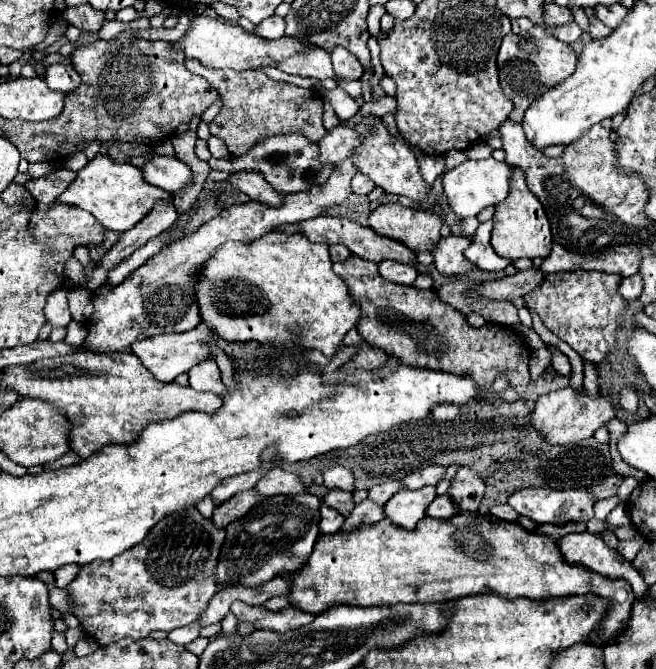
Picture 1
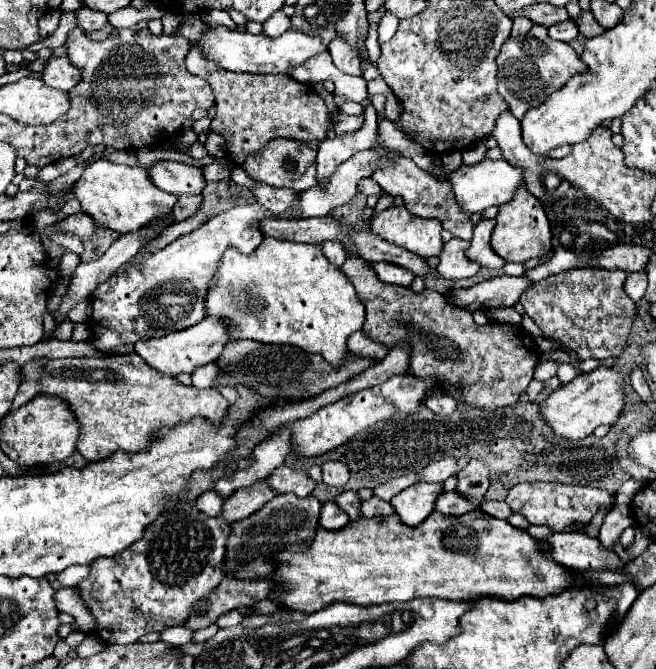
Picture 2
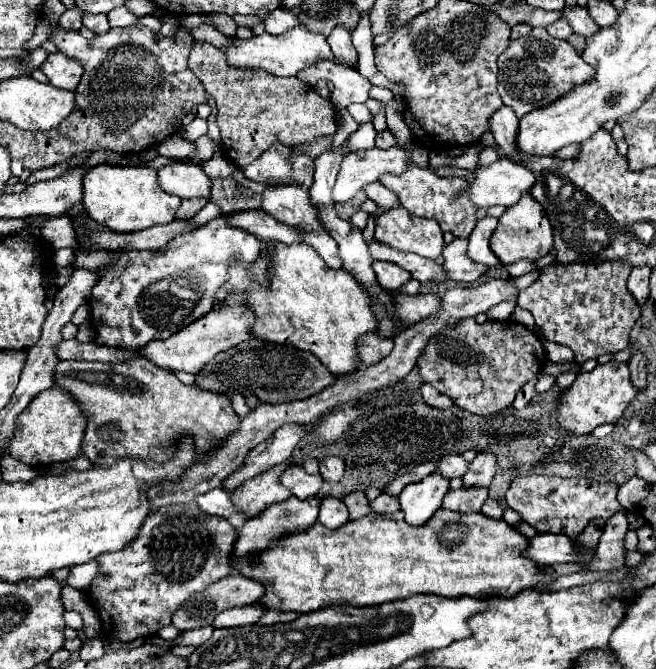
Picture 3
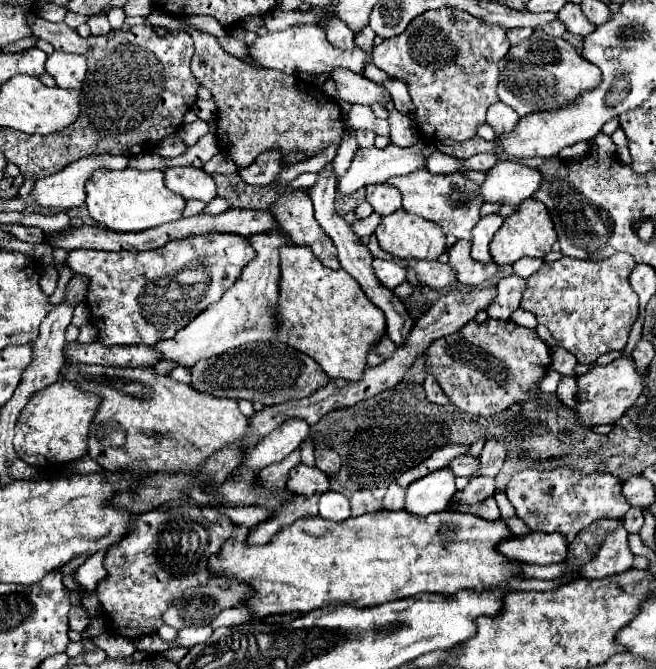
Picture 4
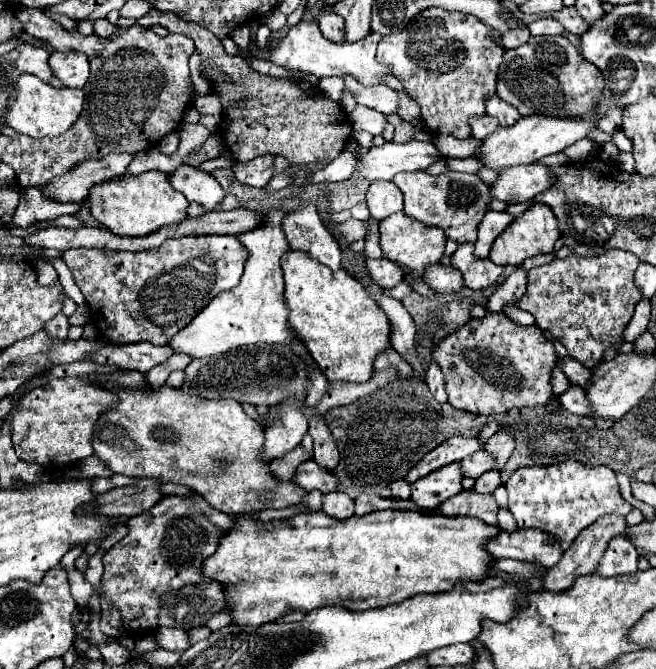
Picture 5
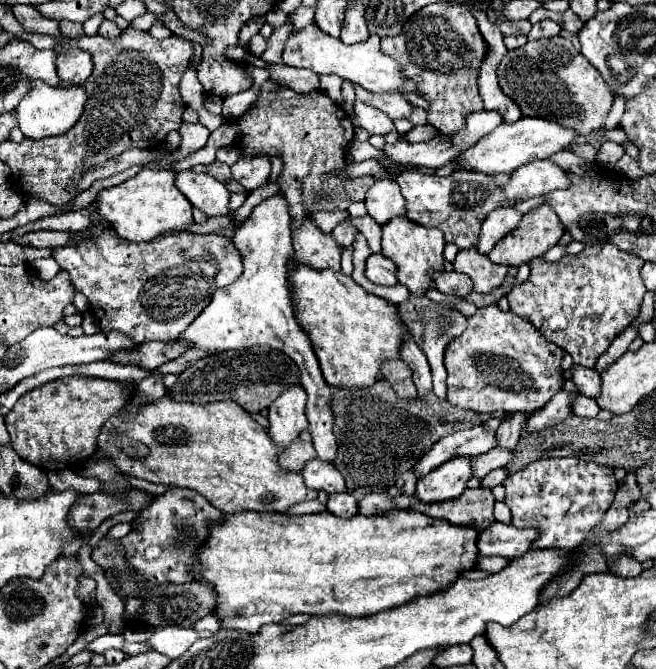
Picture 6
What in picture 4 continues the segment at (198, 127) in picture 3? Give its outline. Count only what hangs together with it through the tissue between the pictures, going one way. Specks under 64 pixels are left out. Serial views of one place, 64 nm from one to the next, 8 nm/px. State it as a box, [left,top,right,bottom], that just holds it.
[180,120,208,146]

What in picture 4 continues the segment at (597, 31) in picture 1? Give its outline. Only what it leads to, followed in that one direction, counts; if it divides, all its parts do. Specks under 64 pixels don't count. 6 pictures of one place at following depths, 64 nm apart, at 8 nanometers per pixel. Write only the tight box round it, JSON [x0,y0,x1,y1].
[558,2,594,36]

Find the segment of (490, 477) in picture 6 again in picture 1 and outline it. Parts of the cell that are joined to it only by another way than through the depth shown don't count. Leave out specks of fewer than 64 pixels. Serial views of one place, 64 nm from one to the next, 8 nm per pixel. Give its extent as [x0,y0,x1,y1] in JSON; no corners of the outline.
[426,496,456,518]

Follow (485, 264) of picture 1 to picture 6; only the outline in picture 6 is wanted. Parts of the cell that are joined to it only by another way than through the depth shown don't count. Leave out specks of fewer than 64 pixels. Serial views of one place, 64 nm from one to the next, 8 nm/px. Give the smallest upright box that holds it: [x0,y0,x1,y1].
[478,208,522,254]

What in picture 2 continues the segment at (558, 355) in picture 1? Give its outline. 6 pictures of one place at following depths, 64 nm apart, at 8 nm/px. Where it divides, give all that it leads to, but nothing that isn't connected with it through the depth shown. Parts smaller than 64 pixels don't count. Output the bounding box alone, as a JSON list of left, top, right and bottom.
[556,362,578,384]

